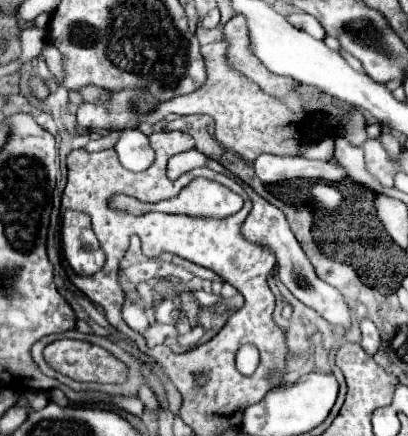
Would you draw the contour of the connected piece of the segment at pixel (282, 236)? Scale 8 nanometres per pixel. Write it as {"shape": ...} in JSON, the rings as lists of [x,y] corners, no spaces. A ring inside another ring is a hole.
{"shape":[[[248,188],[248,196],[252,200],[252,210],[248,214],[248,218],[242,224],[242,236],[258,246],[268,246],[270,252],[276,256],[278,262],[278,278],[282,280],[282,284],[308,308],[316,310],[324,320],[328,320],[330,324],[342,326],[342,328],[350,328],[352,320],[350,320],[350,308],[346,304],[346,298],[342,296],[342,292],[326,282],[322,282],[316,272],[314,266],[310,264],[310,260],[306,258],[304,250],[300,248],[300,242],[294,238],[286,216],[282,214],[282,210],[278,210],[276,206],[272,206],[268,200],[264,200],[262,196],[258,196],[252,188]]]}

